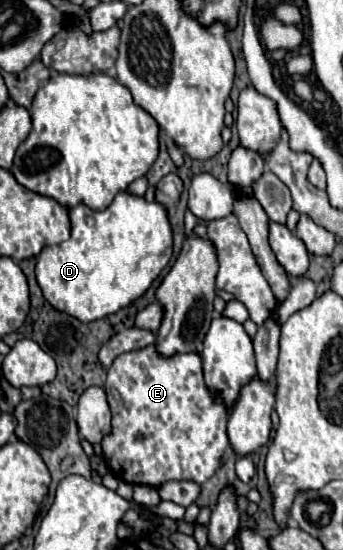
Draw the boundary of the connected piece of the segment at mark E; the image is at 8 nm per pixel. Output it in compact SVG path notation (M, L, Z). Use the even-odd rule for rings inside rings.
M151 344L151 346L145 346L143 350L133 350L133 352L121 354L119 358L115 358L111 368L107 370L105 392L107 392L107 402L111 406L111 412L113 412L113 432L101 442L101 446L103 446L103 454L105 454L105 460L107 460L109 468L111 468L111 472L117 472L115 476L119 480L125 480L125 482L131 482L131 484L145 484L145 486L153 486L153 488L159 488L161 484L165 484L169 480L193 480L197 484L203 484L205 480L209 480L221 468L223 454L225 454L225 450L229 446L229 438L227 438L229 410L227 410L225 402L217 402L219 392L207 388L207 384L203 380L203 362L201 362L201 356L197 352L163 356L163 354L159 354L155 350L155 344Z

